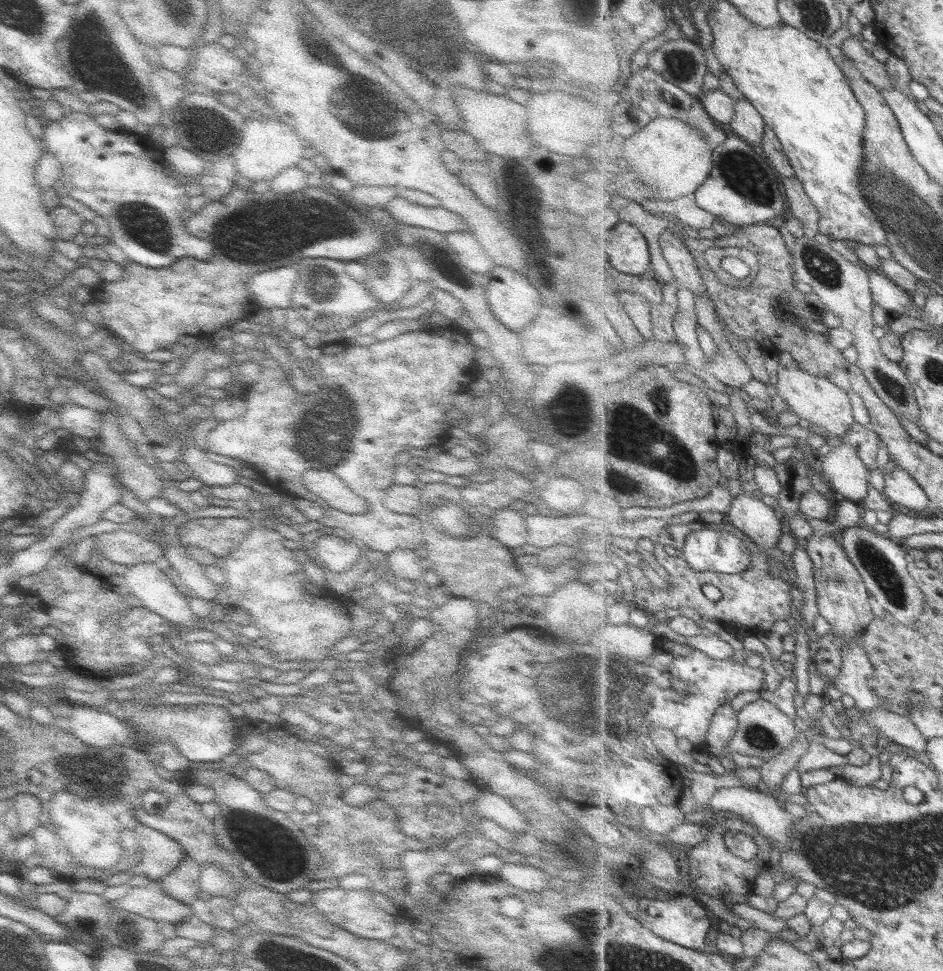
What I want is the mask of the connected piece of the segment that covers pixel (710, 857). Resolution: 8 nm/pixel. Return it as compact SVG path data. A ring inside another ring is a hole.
M742 818L741 820L723 819L712 827L708 840L704 840L702 844L695 846L690 852L691 886L710 896L720 894L724 897L725 892L750 895L753 893L754 883L760 878L762 871L769 867L772 850L774 850L774 843L769 838L766 838L753 823ZM730 830L738 830L738 832L745 832L753 836L759 847L759 852L754 859L745 860L730 851L728 844L726 844L726 834Z

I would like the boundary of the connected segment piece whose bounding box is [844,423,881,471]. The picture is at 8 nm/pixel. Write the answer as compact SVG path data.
M856 423L851 431L844 436L844 442L856 447L860 457L864 459L866 466L871 471L876 471L880 467L878 465L878 450L880 450L880 439L878 433L876 433L870 425L864 425Z

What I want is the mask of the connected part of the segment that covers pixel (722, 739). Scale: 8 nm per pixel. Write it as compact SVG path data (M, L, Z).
M731 703L718 709L712 721L712 727L707 732L708 751L715 756L724 752L728 748L730 740L736 736L739 723L738 710L736 712Z

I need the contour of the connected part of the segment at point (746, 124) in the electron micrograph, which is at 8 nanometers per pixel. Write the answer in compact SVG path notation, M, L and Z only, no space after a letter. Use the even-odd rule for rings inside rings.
M738 99L736 116L730 123L732 133L745 138L753 146L763 145L763 138L768 124L764 115L748 99Z

